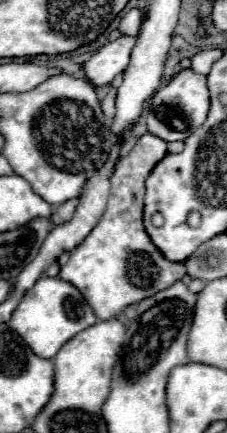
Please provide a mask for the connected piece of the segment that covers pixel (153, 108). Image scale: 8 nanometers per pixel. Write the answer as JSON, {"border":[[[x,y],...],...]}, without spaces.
{"border":[[[184,69],[166,87],[158,89],[150,99],[148,131],[164,141],[184,141],[206,121],[208,109],[210,95],[206,87],[206,75],[198,75],[192,69]]]}

